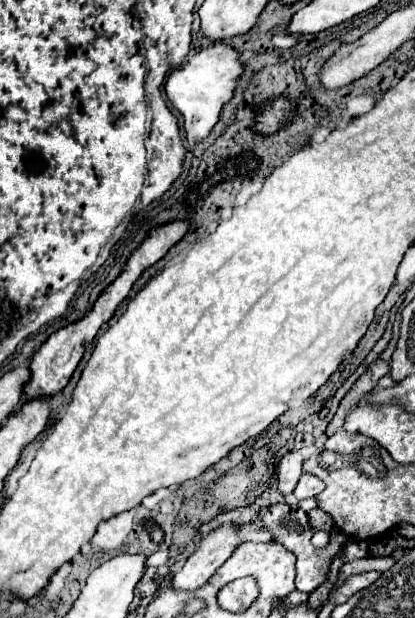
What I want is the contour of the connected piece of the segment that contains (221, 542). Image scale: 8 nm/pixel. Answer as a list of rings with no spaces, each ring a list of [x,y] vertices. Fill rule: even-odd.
[[[220,526],[212,530],[174,574],[172,588],[184,592],[200,590],[200,586],[204,586],[204,582],[216,574],[216,570],[222,566],[222,562],[228,560],[238,544],[238,532],[232,526]]]

